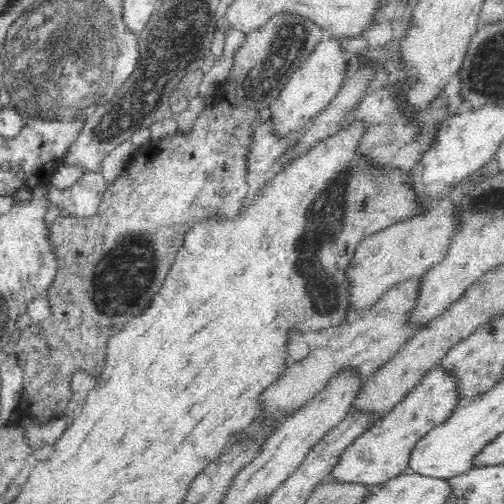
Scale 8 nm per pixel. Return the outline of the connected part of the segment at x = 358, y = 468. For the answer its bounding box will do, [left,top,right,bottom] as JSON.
[326,366,457,488]

